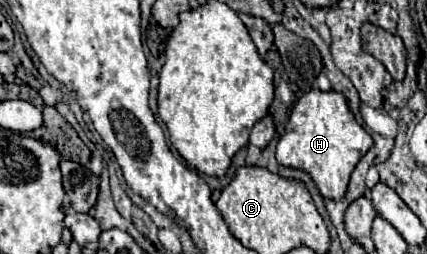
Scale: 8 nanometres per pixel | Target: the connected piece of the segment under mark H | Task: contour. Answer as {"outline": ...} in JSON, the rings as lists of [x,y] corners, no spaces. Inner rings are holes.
{"outline":[[[311,89],[295,103],[289,115],[285,135],[277,143],[277,161],[283,167],[305,171],[325,199],[341,201],[345,197],[351,171],[371,145],[371,135],[355,121],[347,107],[347,99],[341,93]]]}

